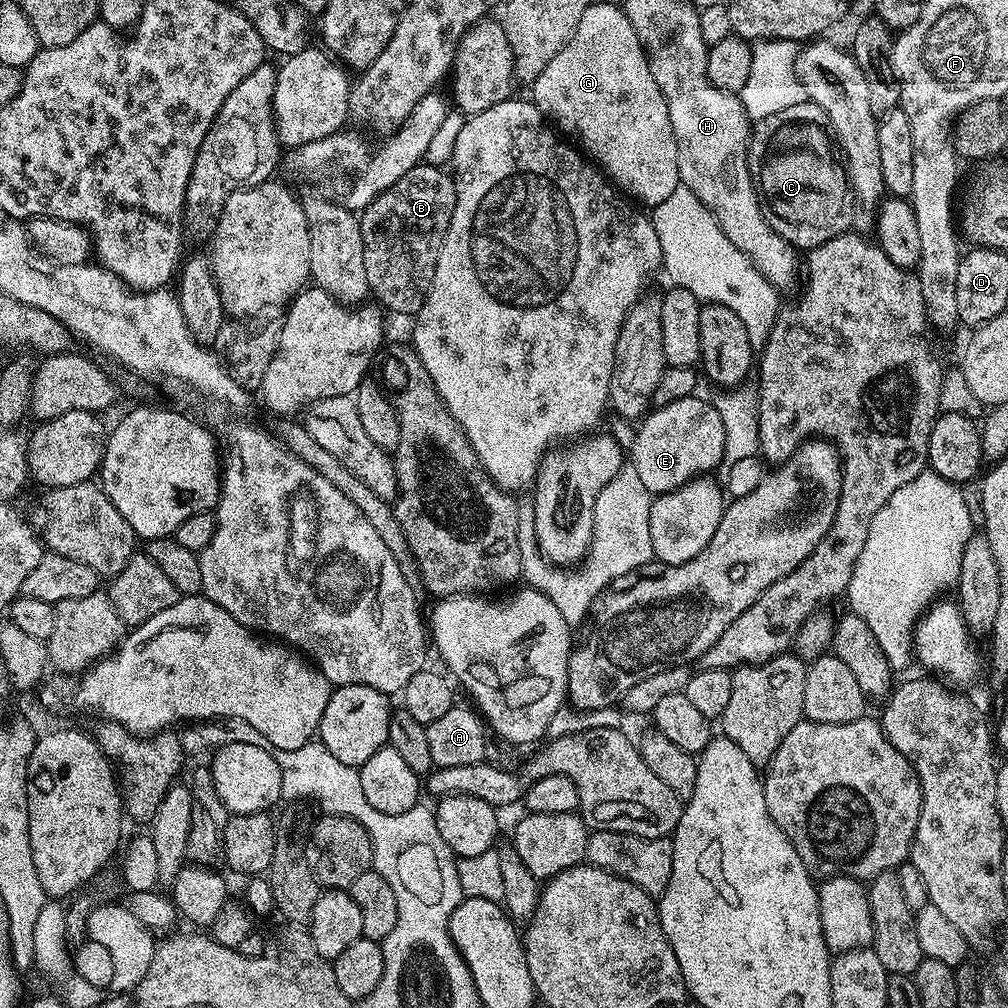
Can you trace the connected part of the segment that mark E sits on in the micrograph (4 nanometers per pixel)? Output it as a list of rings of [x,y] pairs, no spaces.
[[[693,394],[686,398],[678,398],[661,408],[652,408],[639,421],[640,429],[632,440],[630,448],[630,467],[638,470],[646,490],[653,494],[673,492],[688,483],[689,480],[701,475],[711,473],[711,468],[721,467],[724,459],[724,427],[722,418],[718,414],[715,403],[699,400],[699,395]]]

